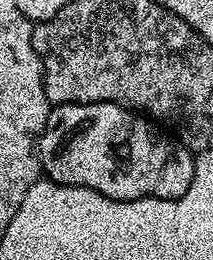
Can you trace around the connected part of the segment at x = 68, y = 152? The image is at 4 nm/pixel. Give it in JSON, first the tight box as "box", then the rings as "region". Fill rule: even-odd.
{"box":[38,101,196,201],"region":[[[105,101],[55,106],[38,142],[43,172],[59,185],[81,185],[115,201],[143,197],[174,201],[186,195],[194,179],[196,162],[183,145],[175,140],[167,141],[147,123],[133,110]]]}

